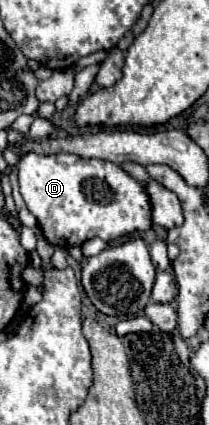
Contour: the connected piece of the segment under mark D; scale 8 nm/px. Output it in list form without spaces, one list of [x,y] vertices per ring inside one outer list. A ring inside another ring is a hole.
[[[28,153],[18,163],[18,183],[26,207],[38,219],[42,235],[56,247],[80,247],[94,237],[114,241],[134,231],[146,231],[152,225],[150,199],[146,199],[142,183],[110,161],[82,159],[70,153]]]

